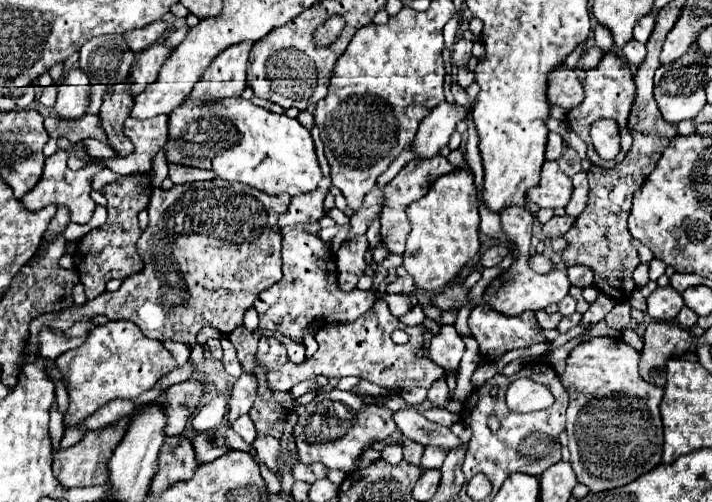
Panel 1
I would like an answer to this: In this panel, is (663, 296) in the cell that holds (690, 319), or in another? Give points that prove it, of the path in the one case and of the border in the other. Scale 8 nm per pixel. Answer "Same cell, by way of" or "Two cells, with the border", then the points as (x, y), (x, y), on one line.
Two cells, with the border (675, 322), (678, 313), (680, 313), (682, 307), (685, 306)

